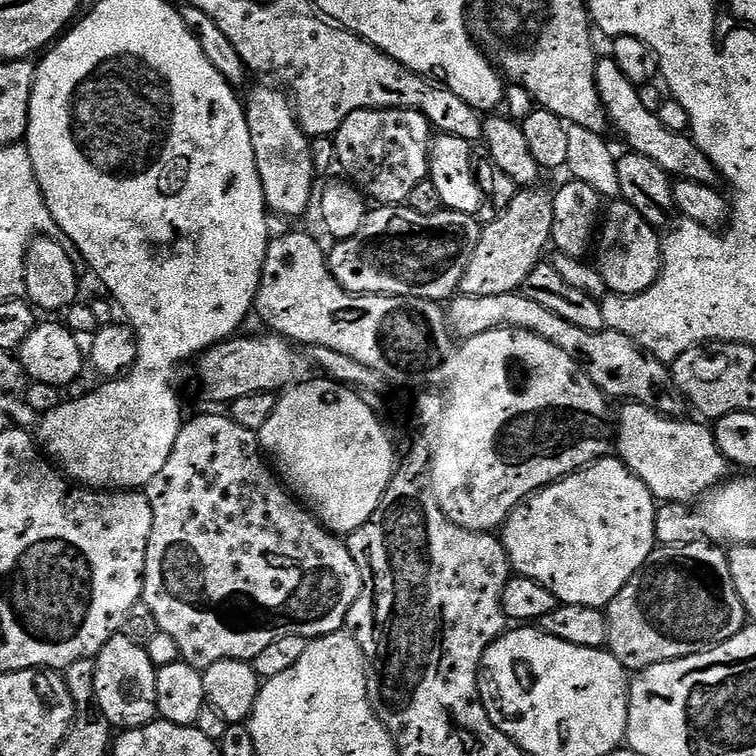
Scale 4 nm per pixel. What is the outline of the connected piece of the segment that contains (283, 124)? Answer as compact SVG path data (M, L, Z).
M279 87L276 88L254 89L248 100L246 96L244 113L250 126L250 142L254 146L258 174L264 187L264 203L275 215L293 218L302 215L311 200L313 203L312 183L318 180L318 174L312 165L310 137L300 129L291 99Z

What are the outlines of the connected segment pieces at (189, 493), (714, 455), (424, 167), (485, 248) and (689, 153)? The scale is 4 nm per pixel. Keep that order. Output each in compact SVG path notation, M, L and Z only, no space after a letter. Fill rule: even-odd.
M231 415L196 416L193 420L185 419L180 425L174 450L170 450L170 458L166 458L166 466L162 466L162 470L158 470L158 474L154 474L154 478L150 478L146 485L146 495L152 511L152 533L146 546L142 602L149 608L150 613L154 614L159 631L170 634L170 638L178 642L180 659L185 664L203 670L214 666L214 662L223 660L251 662L258 654L262 654L264 647L270 646L270 642L275 642L277 638L286 638L286 634L298 634L309 638L329 636L347 625L350 606L354 606L354 602L360 596L360 571L347 543L339 535L329 532L288 491L279 475L270 467L257 433L246 430L246 426L238 426L238 422L234 422Z
M628 402L623 406L625 408L620 412L620 424L618 420L618 427L614 432L614 444L618 449L619 459L623 460L624 465L649 488L657 501L677 504L696 502L711 492L716 485L729 479L729 462L718 450L716 433L707 423L691 424L688 418L669 418L652 408L647 408L645 404Z
M367 108L342 122L334 134L336 164L369 201L380 206L404 206L410 190L429 179L434 129L421 112L409 108Z
M528 186L523 190L517 191L514 202L510 202L510 206L506 206L506 210L499 213L489 224L483 225L480 233L480 241L478 242L478 250L474 250L474 258L470 258L470 266L466 266L466 274L462 274L462 282L460 283L458 292L461 296L481 296L482 298L490 298L490 294L510 294L511 292L521 291L526 282L526 278L530 278L530 274L545 259L544 247L549 247L552 238L552 223L554 222L554 206L552 205L552 196L544 193L540 186Z
M600 58L596 61L596 85L600 95L600 104L608 116L608 123L622 139L628 143L631 151L637 152L642 158L650 158L650 162L658 162L662 170L669 177L676 180L689 180L690 182L702 182L711 188L721 183L722 177L716 168L702 154L702 150L684 132L670 130L661 122L659 115L646 106L638 98L638 85L630 82L622 70L610 58Z

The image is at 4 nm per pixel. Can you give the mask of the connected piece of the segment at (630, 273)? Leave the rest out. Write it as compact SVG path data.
M616 198L607 205L598 228L598 243L595 245L594 267L600 271L608 292L620 298L631 298L646 291L660 276L662 263L662 236L652 227L632 204Z

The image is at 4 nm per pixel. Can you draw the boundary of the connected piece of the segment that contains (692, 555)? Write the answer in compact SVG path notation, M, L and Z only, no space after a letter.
M701 538L686 546L657 546L650 558L646 558L646 562L634 574L634 578L630 578L630 582L626 582L626 586L622 586L619 594L608 603L606 648L629 673L639 674L650 666L710 650L734 638L734 634L738 634L746 626L742 598L738 598L738 590L730 574L728 552L716 544L707 544L706 541L707 539Z

